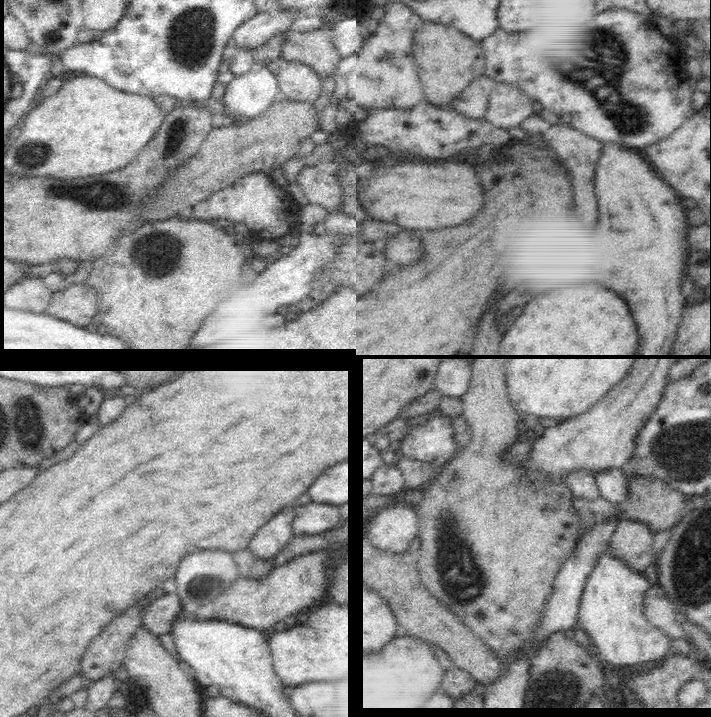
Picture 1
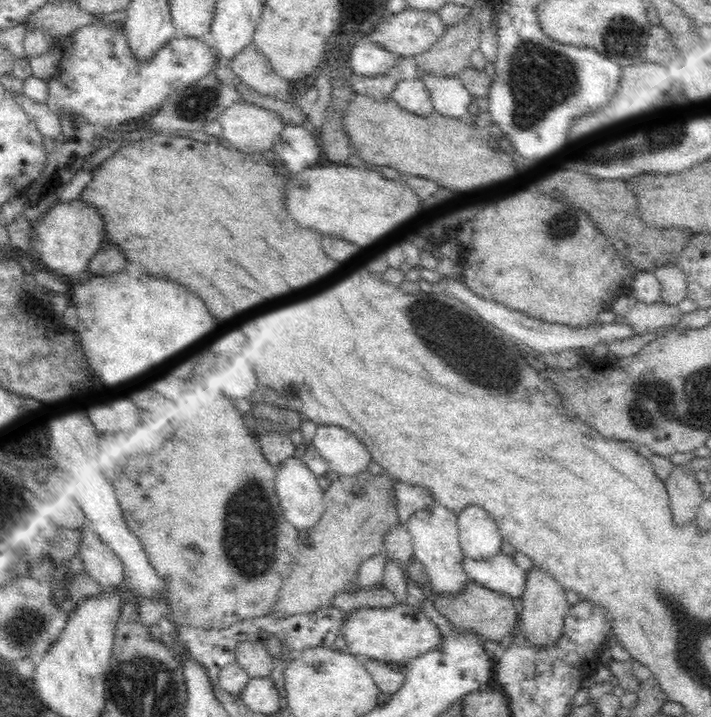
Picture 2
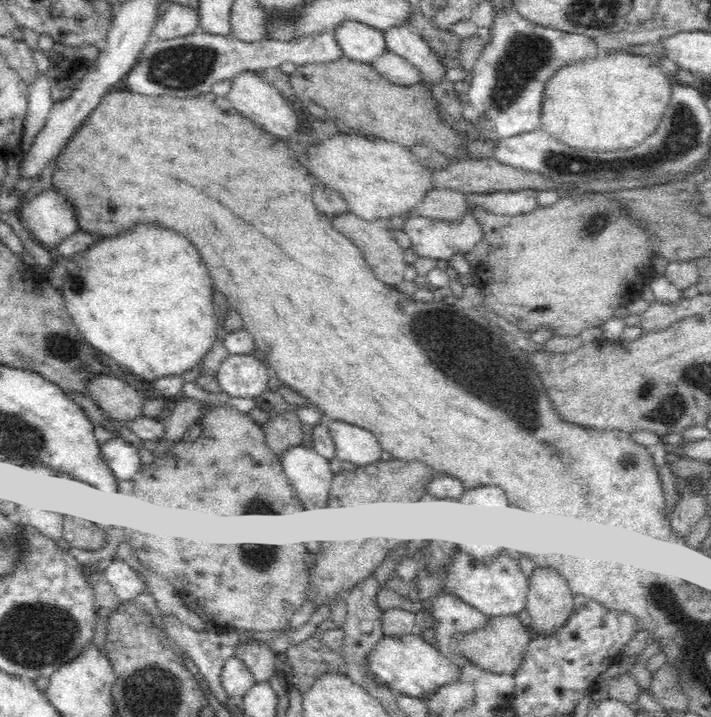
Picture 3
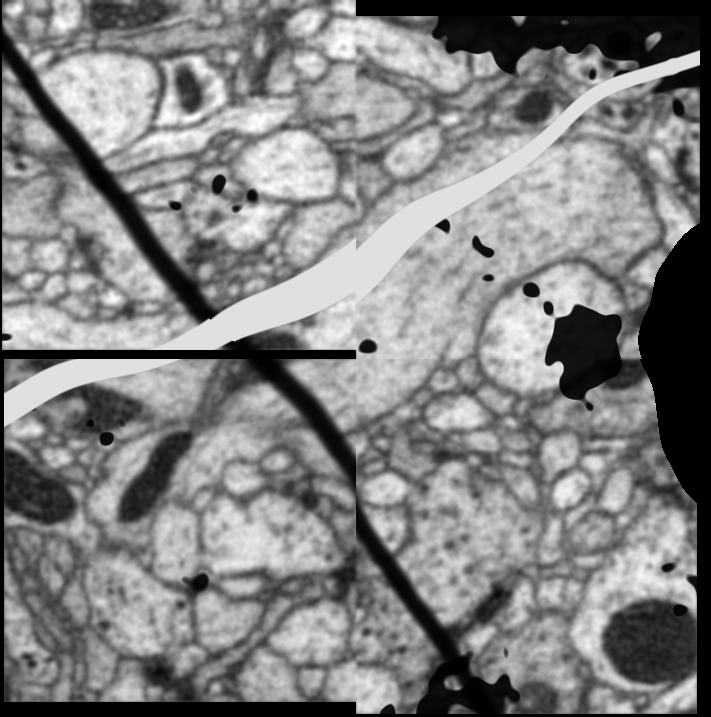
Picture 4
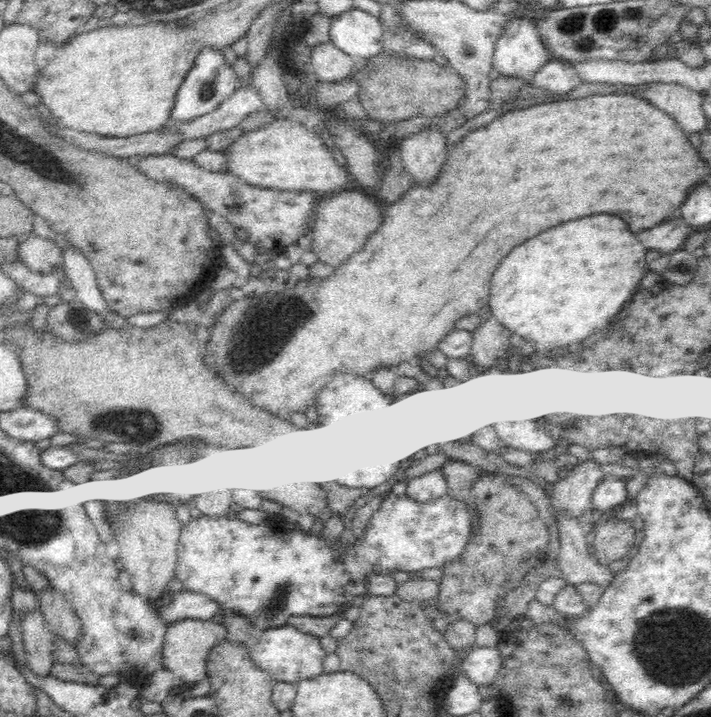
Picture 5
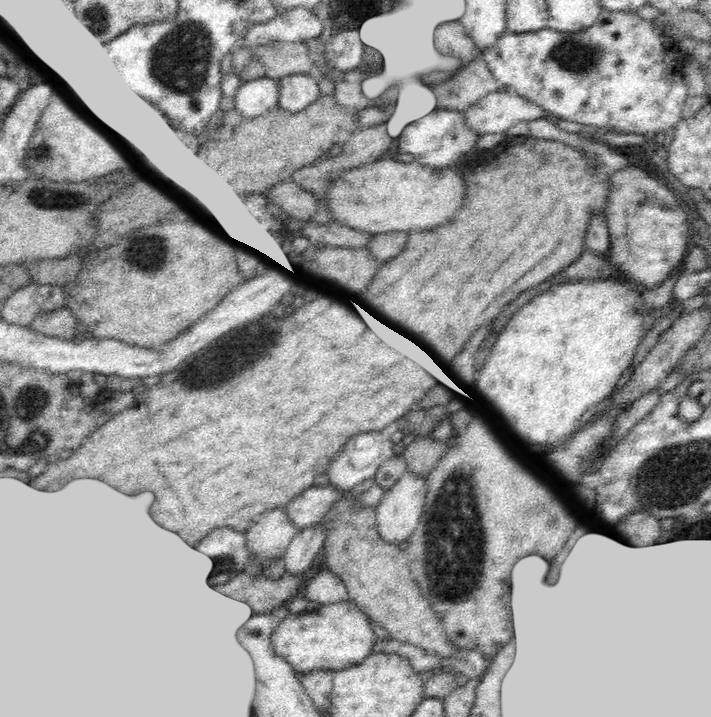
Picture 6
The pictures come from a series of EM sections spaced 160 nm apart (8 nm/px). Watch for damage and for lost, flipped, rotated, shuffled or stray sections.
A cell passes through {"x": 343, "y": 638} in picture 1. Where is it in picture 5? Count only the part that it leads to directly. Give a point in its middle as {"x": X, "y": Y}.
{"x": 289, "y": 656}

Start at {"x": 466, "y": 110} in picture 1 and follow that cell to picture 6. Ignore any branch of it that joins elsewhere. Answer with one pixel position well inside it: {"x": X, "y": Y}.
{"x": 474, "y": 80}

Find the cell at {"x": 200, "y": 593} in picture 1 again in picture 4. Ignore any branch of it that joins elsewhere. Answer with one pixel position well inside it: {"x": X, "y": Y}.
{"x": 242, "y": 478}

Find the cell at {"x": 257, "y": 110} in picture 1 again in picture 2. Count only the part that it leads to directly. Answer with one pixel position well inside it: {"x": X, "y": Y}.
{"x": 447, "y": 96}

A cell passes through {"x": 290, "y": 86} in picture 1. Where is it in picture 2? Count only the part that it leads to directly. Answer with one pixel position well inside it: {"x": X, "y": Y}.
{"x": 411, "y": 96}

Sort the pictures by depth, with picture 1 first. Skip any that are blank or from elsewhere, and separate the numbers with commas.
1, 6, 2, 3, 4, 5

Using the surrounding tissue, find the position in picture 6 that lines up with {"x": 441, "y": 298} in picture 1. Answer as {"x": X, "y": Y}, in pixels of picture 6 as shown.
{"x": 433, "y": 314}

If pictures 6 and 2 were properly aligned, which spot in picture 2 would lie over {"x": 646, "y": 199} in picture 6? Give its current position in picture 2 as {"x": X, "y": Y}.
{"x": 77, "y": 208}

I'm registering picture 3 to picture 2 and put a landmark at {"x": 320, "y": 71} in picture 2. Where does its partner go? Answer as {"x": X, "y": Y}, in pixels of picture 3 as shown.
{"x": 311, "y": 40}

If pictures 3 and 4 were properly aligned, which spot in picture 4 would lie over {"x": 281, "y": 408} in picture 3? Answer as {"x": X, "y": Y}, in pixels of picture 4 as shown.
{"x": 403, "y": 441}

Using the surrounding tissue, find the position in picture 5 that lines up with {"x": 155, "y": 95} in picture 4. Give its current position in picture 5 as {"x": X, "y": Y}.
{"x": 170, "y": 78}

